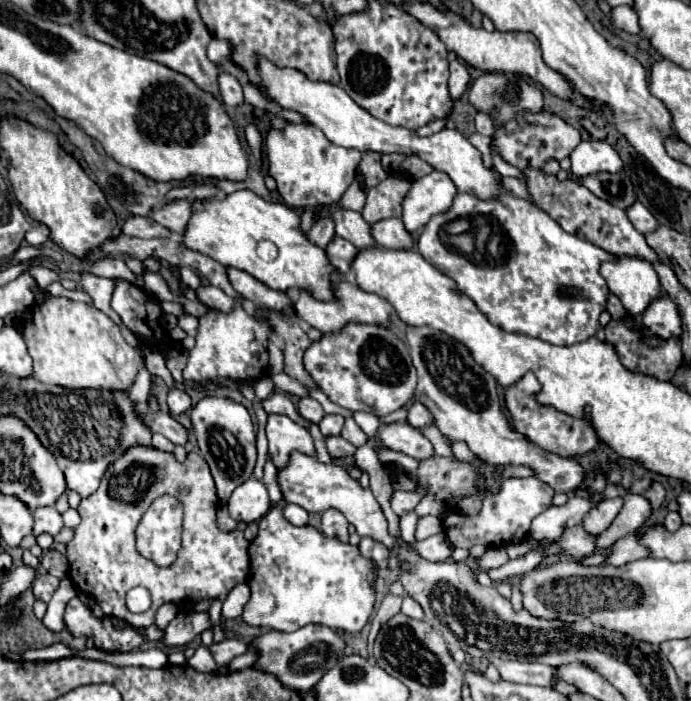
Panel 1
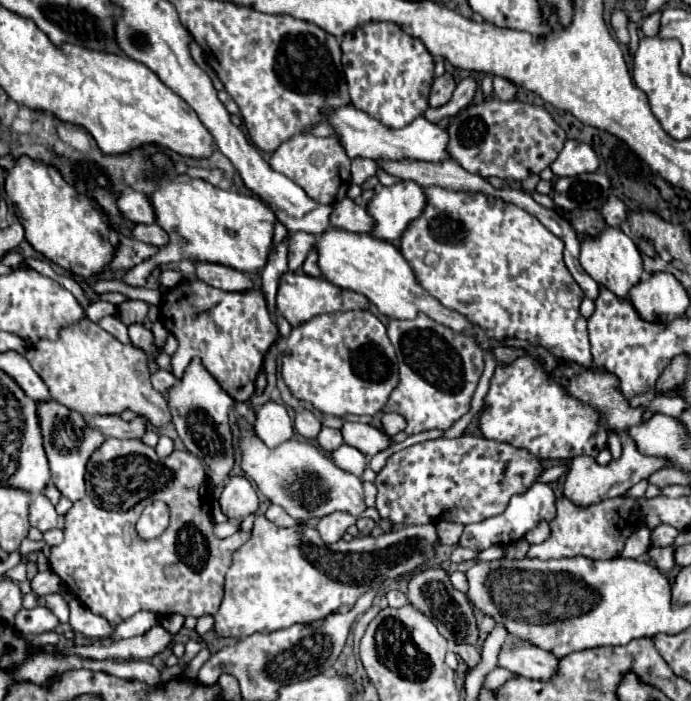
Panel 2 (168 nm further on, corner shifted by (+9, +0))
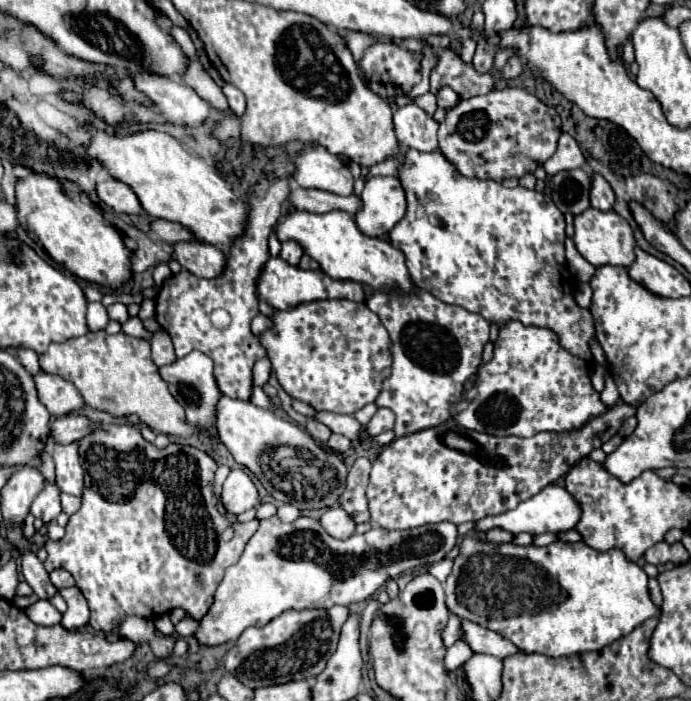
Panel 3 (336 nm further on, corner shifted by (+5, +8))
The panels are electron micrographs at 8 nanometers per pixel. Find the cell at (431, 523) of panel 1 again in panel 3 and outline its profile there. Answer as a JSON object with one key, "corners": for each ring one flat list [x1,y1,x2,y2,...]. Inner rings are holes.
{"corners":[[278,516,260,520,260,528,248,540,240,560,226,568,226,574,214,594,214,604,210,612,200,620,200,628,196,630,196,638,200,644,224,644,236,640,248,626,266,626,276,616,286,610,306,610,306,608,332,608,336,604,350,606,354,602,368,600,378,588,382,588,390,578,398,578,400,574,414,570,422,564,432,564,454,548,458,538,456,524,438,522,424,524,410,530,384,530,372,528,366,534,354,534,346,540,332,538,318,520,300,516,292,524,282,522]]}

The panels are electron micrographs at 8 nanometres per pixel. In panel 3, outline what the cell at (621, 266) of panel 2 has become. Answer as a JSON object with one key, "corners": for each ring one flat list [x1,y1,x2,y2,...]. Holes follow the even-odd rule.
{"corners":[[588,208,586,212,574,216,574,240,576,240,576,248,578,252,596,268,610,264,610,266,632,266,636,260,634,248,636,248,636,240,632,234,630,224,618,216,616,212,598,212,596,208]]}

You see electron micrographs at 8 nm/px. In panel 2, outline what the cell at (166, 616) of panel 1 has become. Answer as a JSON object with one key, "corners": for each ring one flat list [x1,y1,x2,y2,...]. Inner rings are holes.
{"corners":[[138,612,130,620,118,624,114,628,112,640,122,640,122,638,132,638,132,636,142,636,148,632,154,624,158,624,158,618,152,612]]}

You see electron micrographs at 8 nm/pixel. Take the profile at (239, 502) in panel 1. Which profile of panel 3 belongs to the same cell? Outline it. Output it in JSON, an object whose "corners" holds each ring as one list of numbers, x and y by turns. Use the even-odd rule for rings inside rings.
{"corners":[[240,468,232,470,222,490,222,504,226,506,226,510,232,514,240,514,254,508,258,502,258,490,250,476]]}

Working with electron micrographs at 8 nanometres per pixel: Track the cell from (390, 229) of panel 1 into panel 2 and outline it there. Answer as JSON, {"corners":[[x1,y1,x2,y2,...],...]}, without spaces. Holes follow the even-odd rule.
{"corners":[[344,198,340,202,336,202,336,206,332,208,330,214,330,226,348,230,348,232,360,232,360,234,368,234,374,226,372,218,368,216,366,208,356,204,352,198]]}

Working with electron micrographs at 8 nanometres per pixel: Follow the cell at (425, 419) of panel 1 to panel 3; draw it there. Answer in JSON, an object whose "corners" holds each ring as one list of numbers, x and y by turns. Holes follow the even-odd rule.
{"corners":[[378,408,378,412,366,424,366,432,382,434,384,430,392,430,394,422,396,422,396,416,394,416,394,412,390,408]]}

